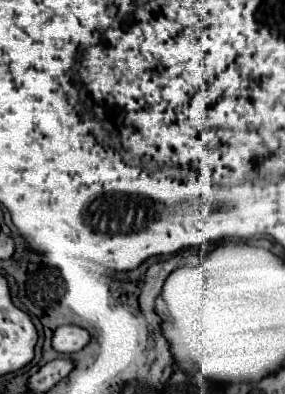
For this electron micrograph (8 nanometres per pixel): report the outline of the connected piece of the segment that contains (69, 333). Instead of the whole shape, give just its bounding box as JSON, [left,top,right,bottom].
[52,326,90,354]

